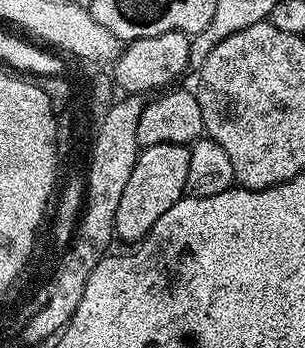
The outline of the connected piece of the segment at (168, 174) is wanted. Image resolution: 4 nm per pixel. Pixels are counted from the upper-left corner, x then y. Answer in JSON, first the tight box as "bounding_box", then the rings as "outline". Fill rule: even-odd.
{"bounding_box":[115,144,190,244],"outline":[[[153,144],[140,149],[137,160],[133,164],[133,172],[129,172],[122,179],[125,193],[121,195],[121,204],[117,208],[115,221],[115,238],[118,241],[138,244],[143,237],[177,204],[179,198],[184,197],[187,185],[185,175],[189,172],[190,145],[181,144]]]}

